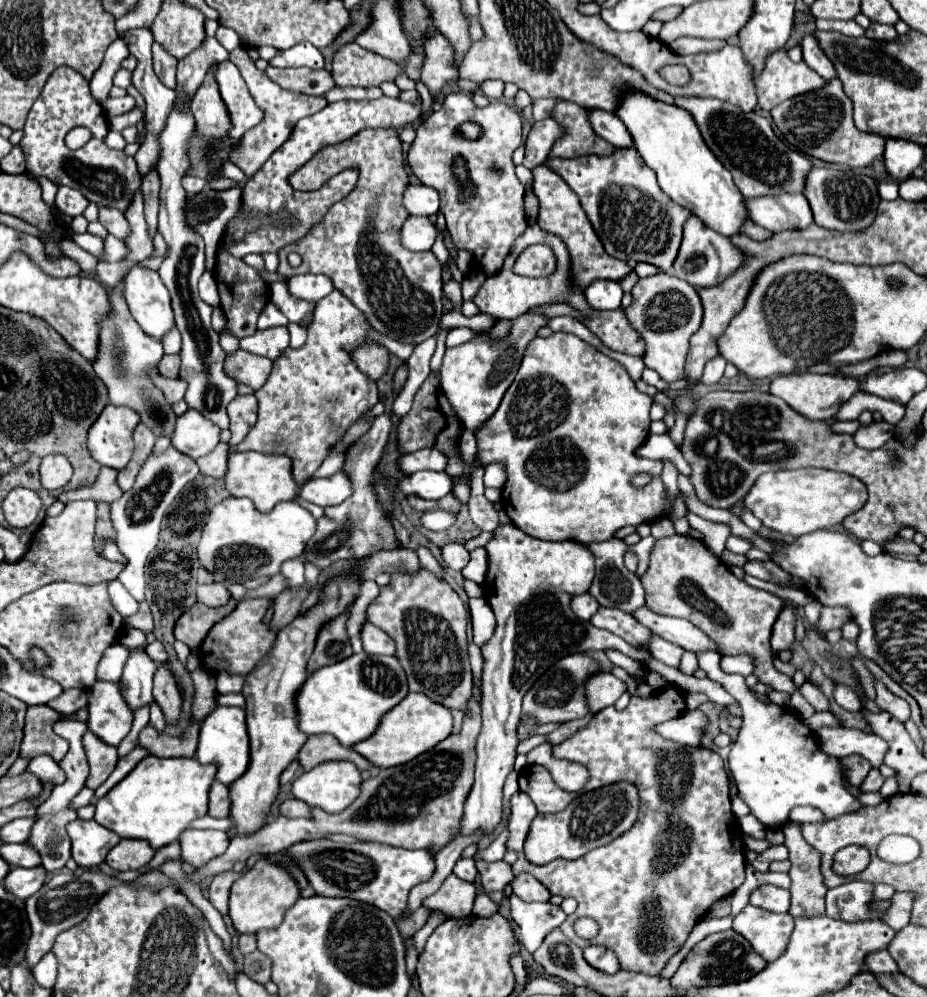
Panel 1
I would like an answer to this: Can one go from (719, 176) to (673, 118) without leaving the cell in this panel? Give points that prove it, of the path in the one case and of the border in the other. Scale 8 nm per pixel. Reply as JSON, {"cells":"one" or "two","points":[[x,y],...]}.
{"cells":"one","points":[[701,182]]}

